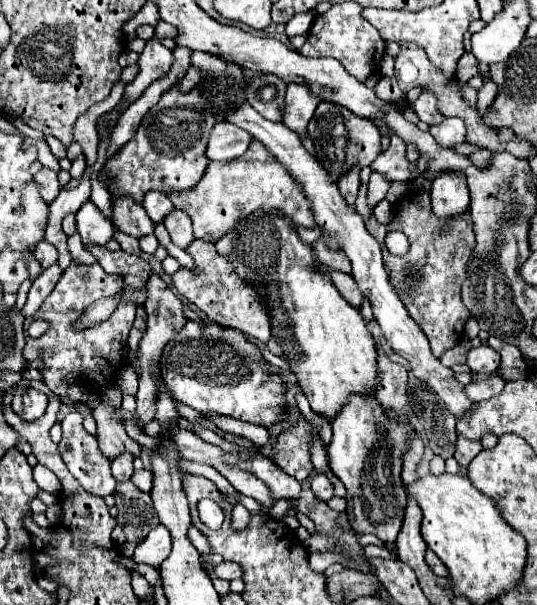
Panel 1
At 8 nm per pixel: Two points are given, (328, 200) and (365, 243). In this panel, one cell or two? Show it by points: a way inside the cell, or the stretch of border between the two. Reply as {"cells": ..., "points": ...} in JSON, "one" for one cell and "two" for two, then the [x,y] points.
{"cells":"one","points":[[332,206]]}

